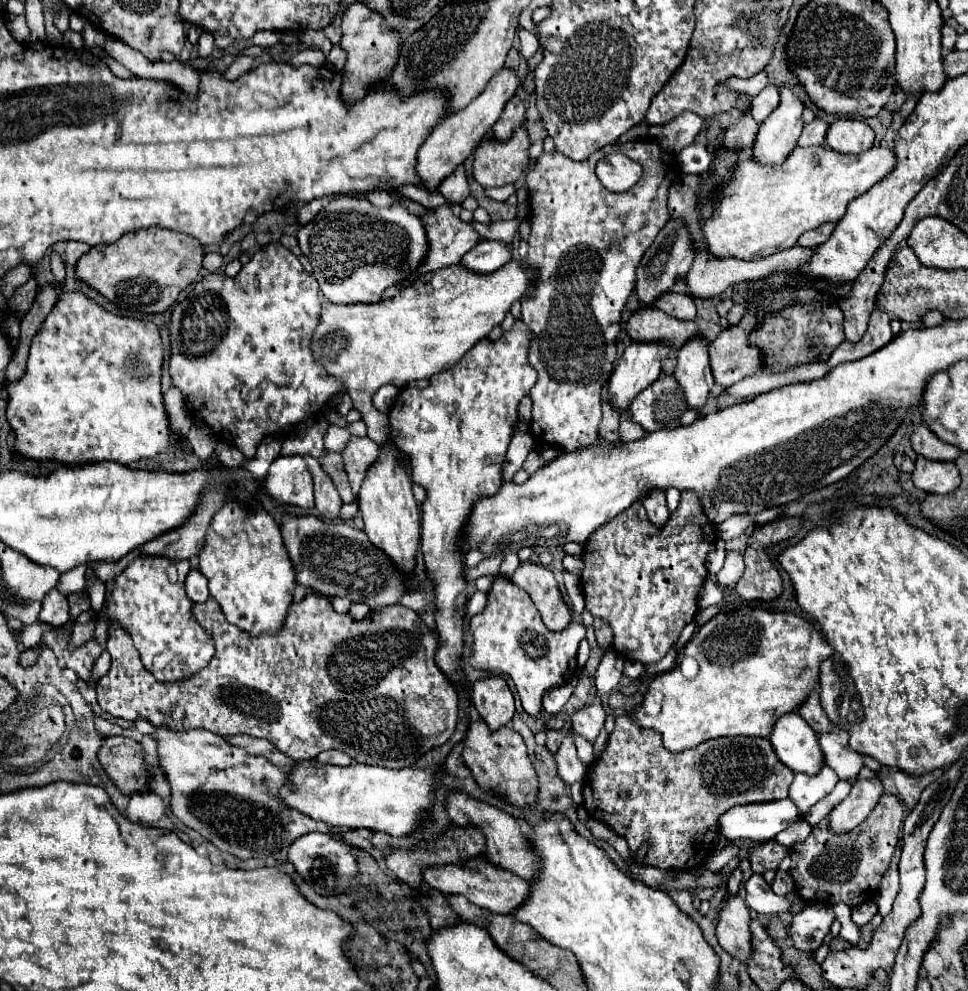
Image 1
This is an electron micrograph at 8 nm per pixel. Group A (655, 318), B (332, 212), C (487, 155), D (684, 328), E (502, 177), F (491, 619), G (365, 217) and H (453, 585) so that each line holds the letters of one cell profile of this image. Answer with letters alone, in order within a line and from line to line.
A D
B G
C E
F
H

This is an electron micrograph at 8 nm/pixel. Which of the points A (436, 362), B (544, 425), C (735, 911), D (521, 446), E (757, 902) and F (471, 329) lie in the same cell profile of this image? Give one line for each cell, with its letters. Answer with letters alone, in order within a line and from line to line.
A F
B
C
D
E

